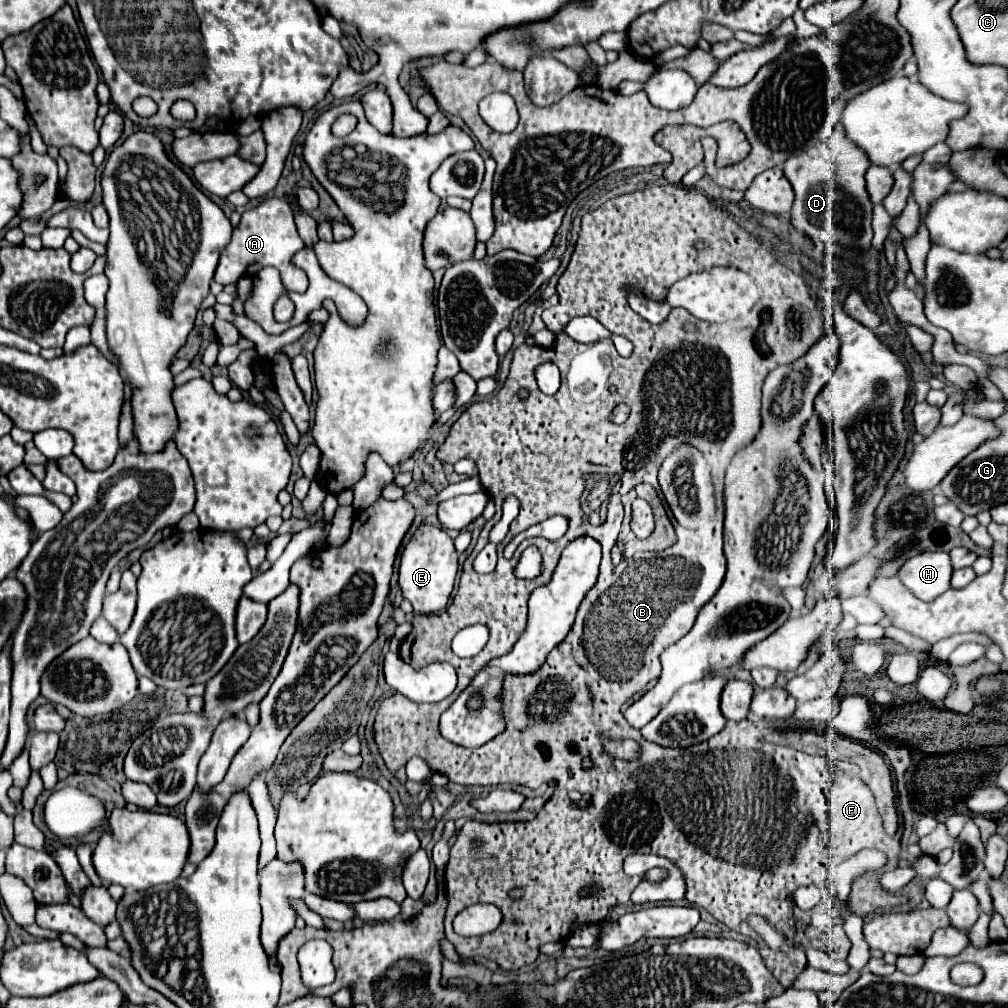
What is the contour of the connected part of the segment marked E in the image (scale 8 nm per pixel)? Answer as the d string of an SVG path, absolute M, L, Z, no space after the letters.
M425 522L419 524L413 538L403 548L399 564L399 588L403 592L403 598L411 602L417 614L435 614L447 606L459 568L457 558L459 556L453 546L453 540L445 530Z

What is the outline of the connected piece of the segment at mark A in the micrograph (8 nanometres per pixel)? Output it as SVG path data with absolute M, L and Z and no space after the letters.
M283 198L263 200L257 208L247 210L241 216L239 226L233 230L231 242L223 248L213 280L221 284L231 284L231 282L237 282L241 276L249 276L249 274L259 272L265 266L273 266L279 270L282 283L287 291L305 292L309 284L307 276L303 270L291 264L293 254L299 252L301 248L303 248L303 240L297 234L295 218L293 218L289 204Z

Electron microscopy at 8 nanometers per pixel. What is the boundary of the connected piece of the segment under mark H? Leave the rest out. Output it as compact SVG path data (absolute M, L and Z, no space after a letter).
M923 552L909 558L897 572L897 578L919 598L931 602L949 590L951 562L947 552Z

